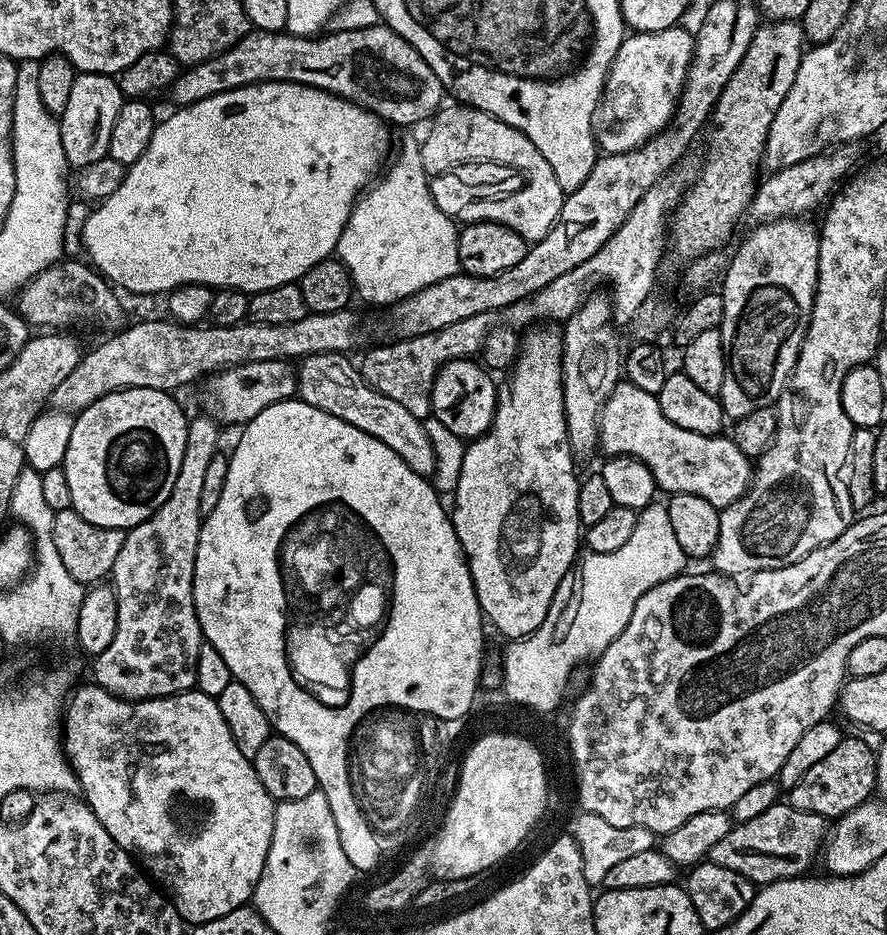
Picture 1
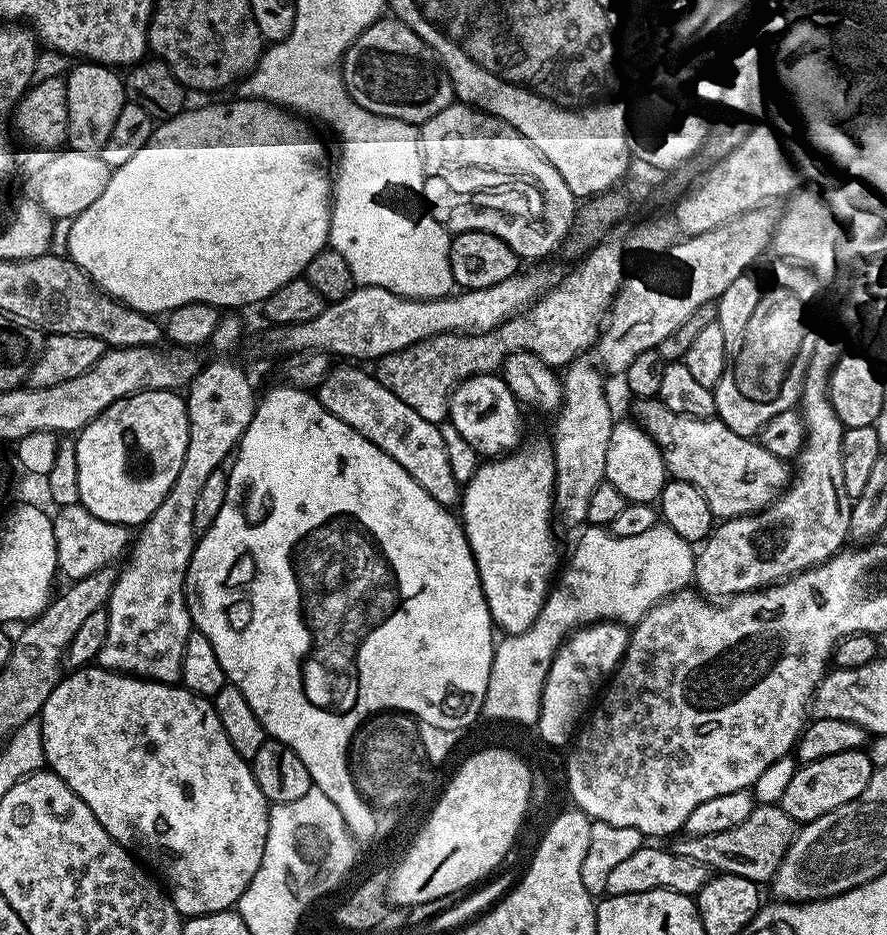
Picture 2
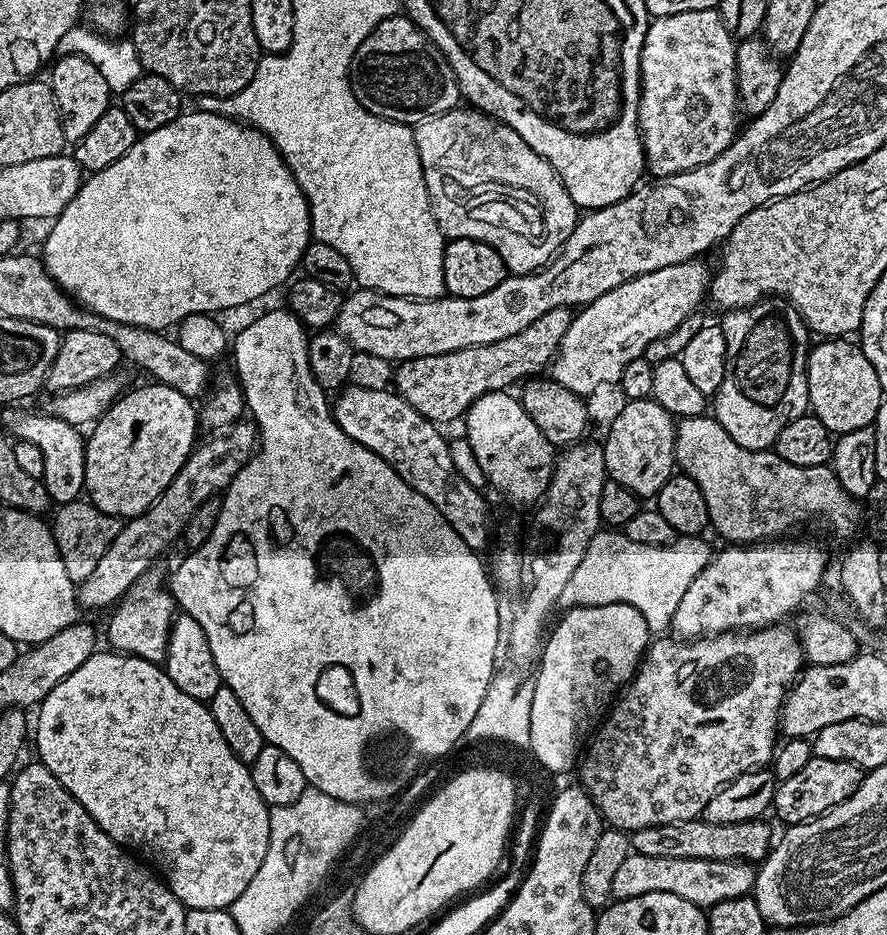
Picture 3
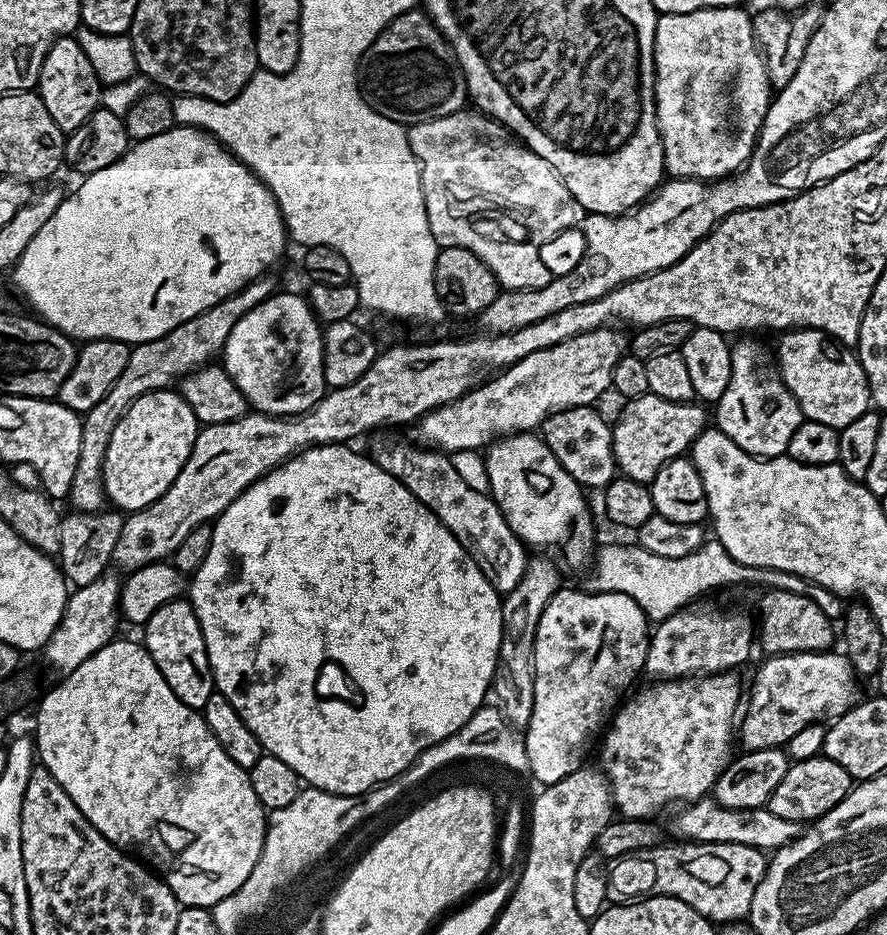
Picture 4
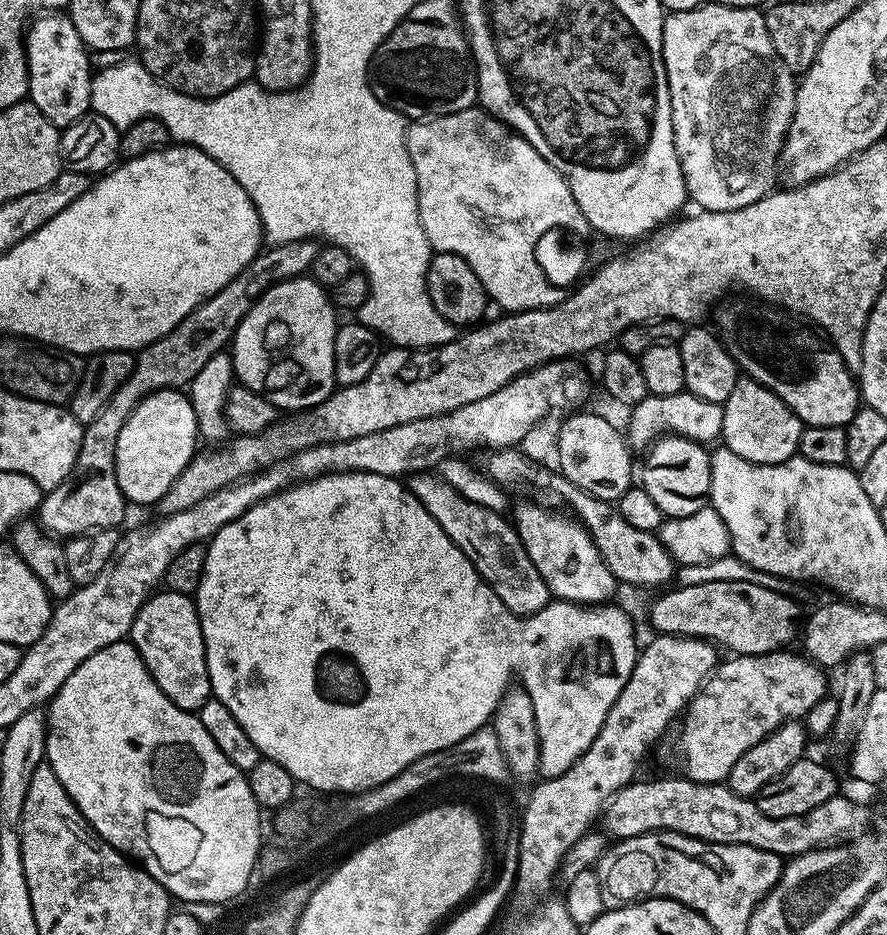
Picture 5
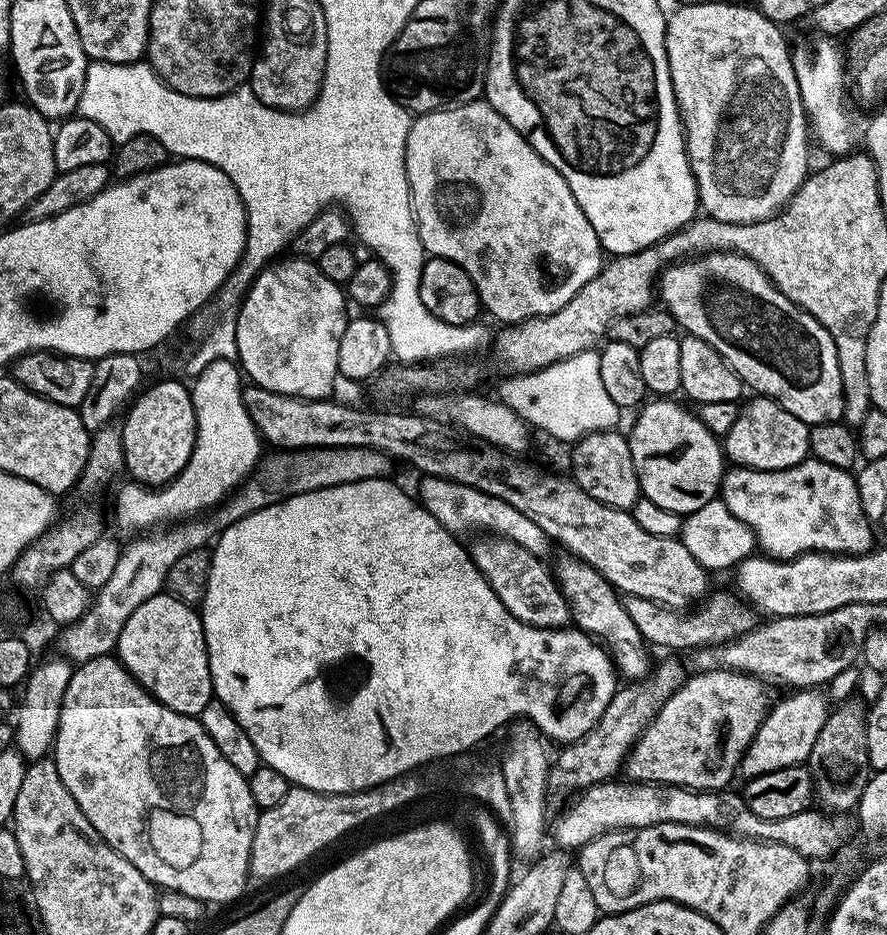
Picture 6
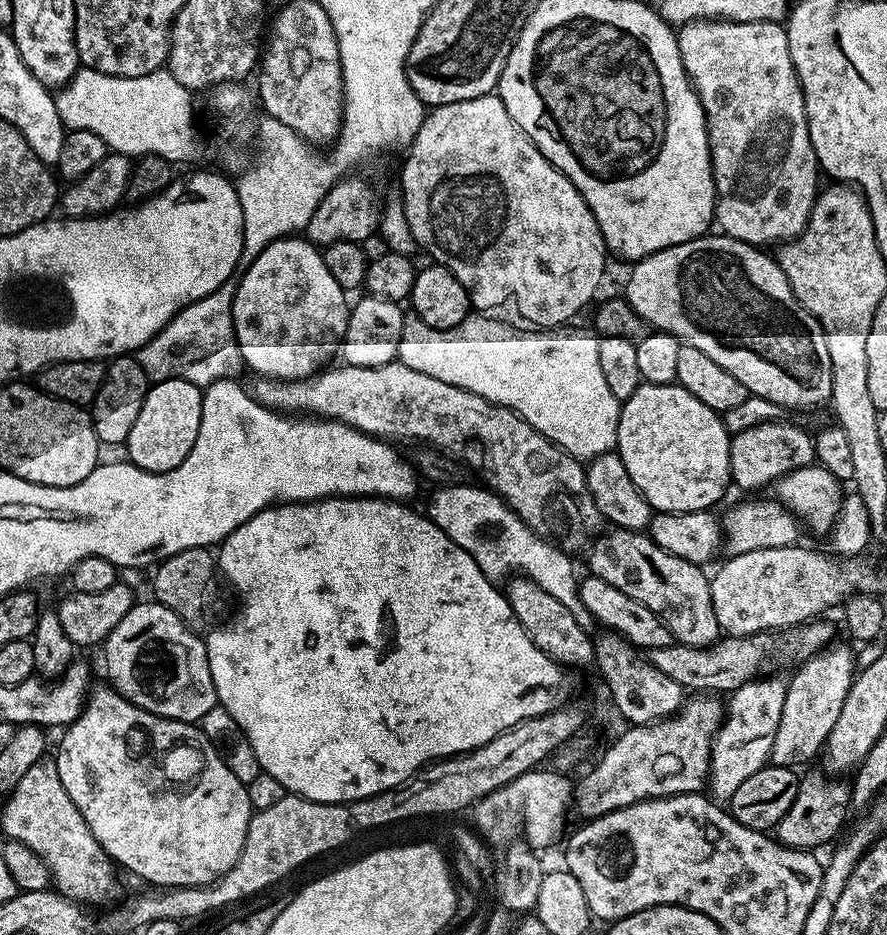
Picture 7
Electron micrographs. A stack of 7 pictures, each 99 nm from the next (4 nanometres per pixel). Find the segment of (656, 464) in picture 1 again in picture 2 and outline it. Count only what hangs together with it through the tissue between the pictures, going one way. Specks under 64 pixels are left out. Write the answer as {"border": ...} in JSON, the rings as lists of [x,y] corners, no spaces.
{"border":[[[653,398],[635,401],[634,420],[659,446],[669,477],[702,490],[713,517],[721,521],[764,511],[780,499],[790,483],[790,468],[788,472],[785,461],[770,454],[755,439],[734,434],[719,418],[698,420],[683,416]]]}

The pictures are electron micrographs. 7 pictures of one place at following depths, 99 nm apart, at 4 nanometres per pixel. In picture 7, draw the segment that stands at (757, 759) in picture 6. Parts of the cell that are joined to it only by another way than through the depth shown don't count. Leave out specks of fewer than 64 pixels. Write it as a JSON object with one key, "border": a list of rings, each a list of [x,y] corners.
{"border":[[[833,642],[803,661],[796,670],[792,680],[787,681],[782,722],[778,722],[772,747],[771,763],[781,768],[796,768],[821,755],[830,730],[834,730],[834,722],[838,722],[838,714],[842,714],[842,702],[846,702],[846,694],[850,694],[850,686],[856,678],[856,653],[844,644]]]}

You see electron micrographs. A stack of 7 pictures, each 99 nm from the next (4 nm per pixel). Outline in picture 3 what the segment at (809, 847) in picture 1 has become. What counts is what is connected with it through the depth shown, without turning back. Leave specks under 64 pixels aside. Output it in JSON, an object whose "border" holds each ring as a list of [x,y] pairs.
{"border":[[[702,818],[666,822],[646,826],[631,833],[630,848],[635,855],[646,858],[706,858],[707,860],[747,860],[763,862],[774,843],[774,832],[764,825],[763,819],[719,824]]]}

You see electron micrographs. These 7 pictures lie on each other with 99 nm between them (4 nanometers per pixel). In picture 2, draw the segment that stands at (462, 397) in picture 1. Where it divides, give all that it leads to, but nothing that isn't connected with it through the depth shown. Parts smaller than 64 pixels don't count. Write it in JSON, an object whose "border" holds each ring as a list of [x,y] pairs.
{"border":[[[500,374],[472,376],[469,380],[461,380],[448,399],[448,420],[454,430],[458,430],[458,434],[470,442],[470,446],[474,446],[480,458],[499,458],[519,449],[522,443],[520,412],[521,405]]]}

